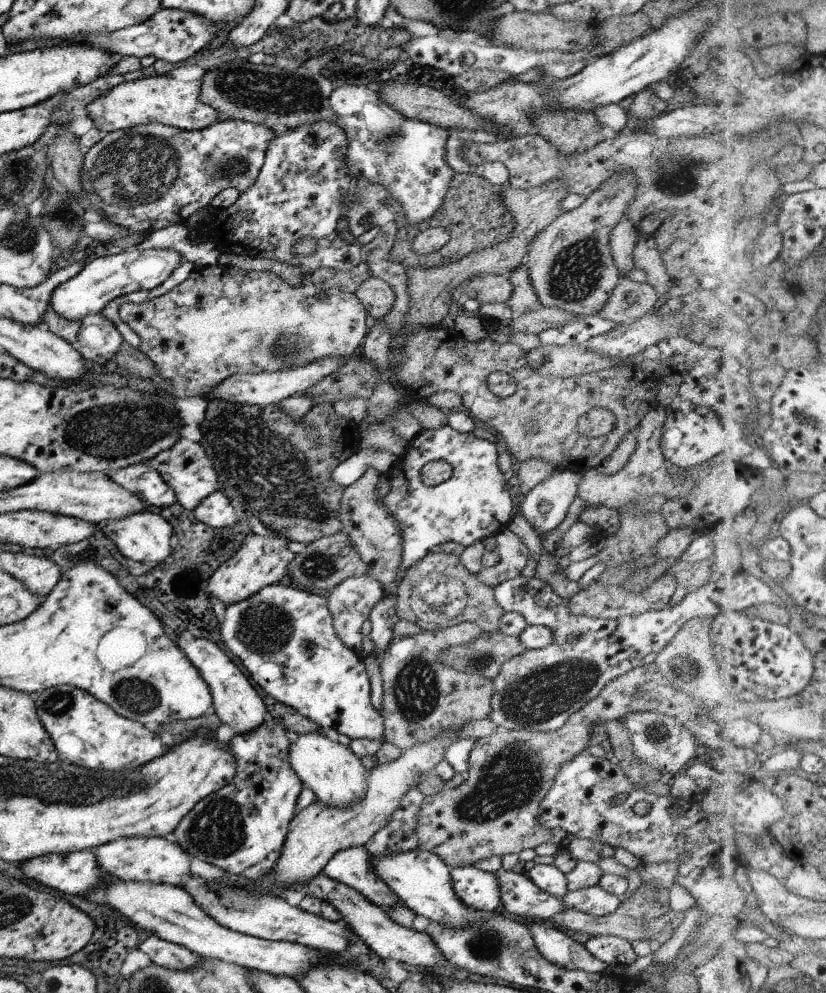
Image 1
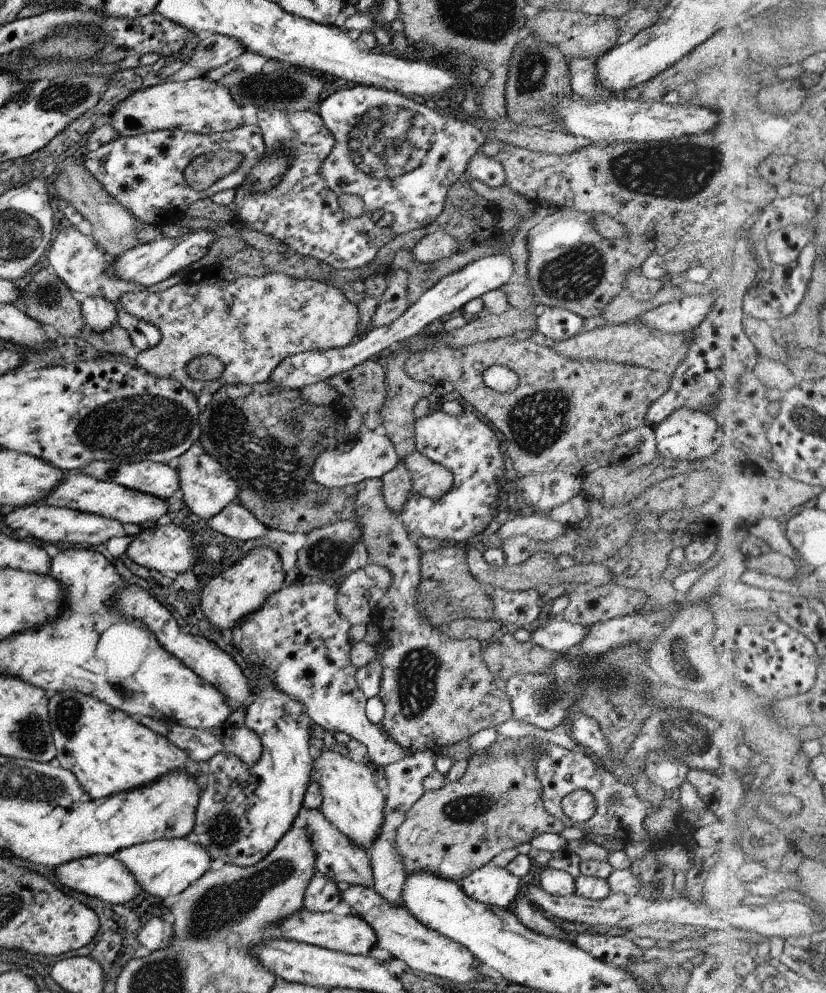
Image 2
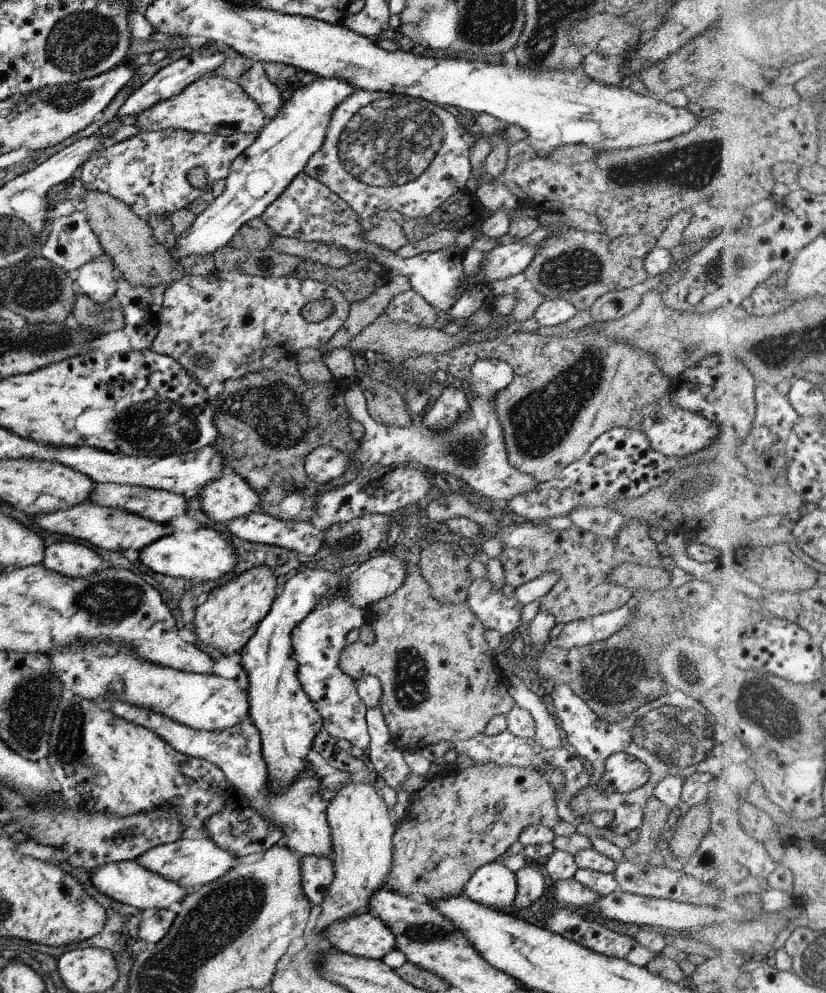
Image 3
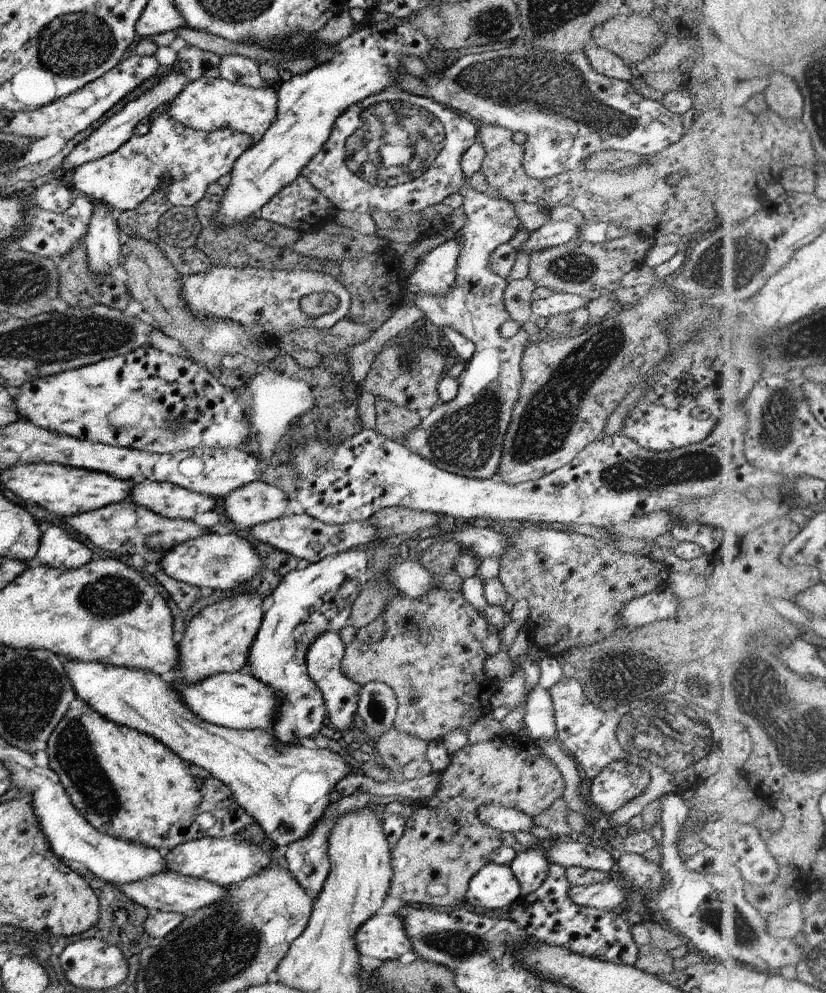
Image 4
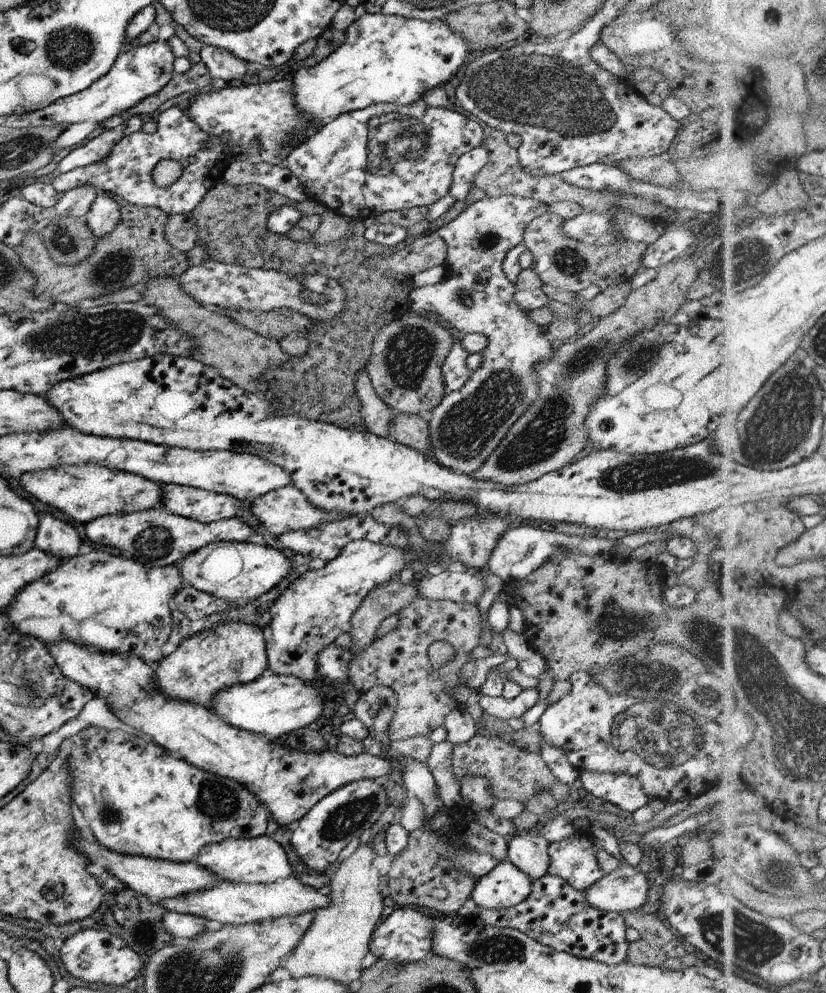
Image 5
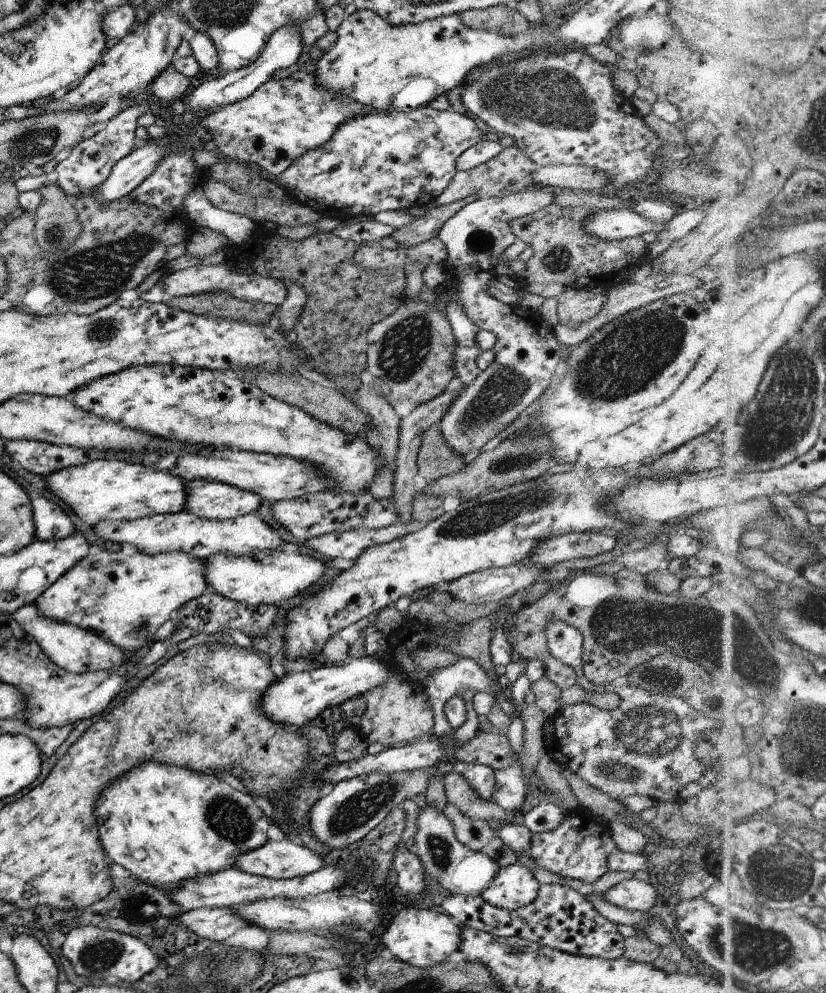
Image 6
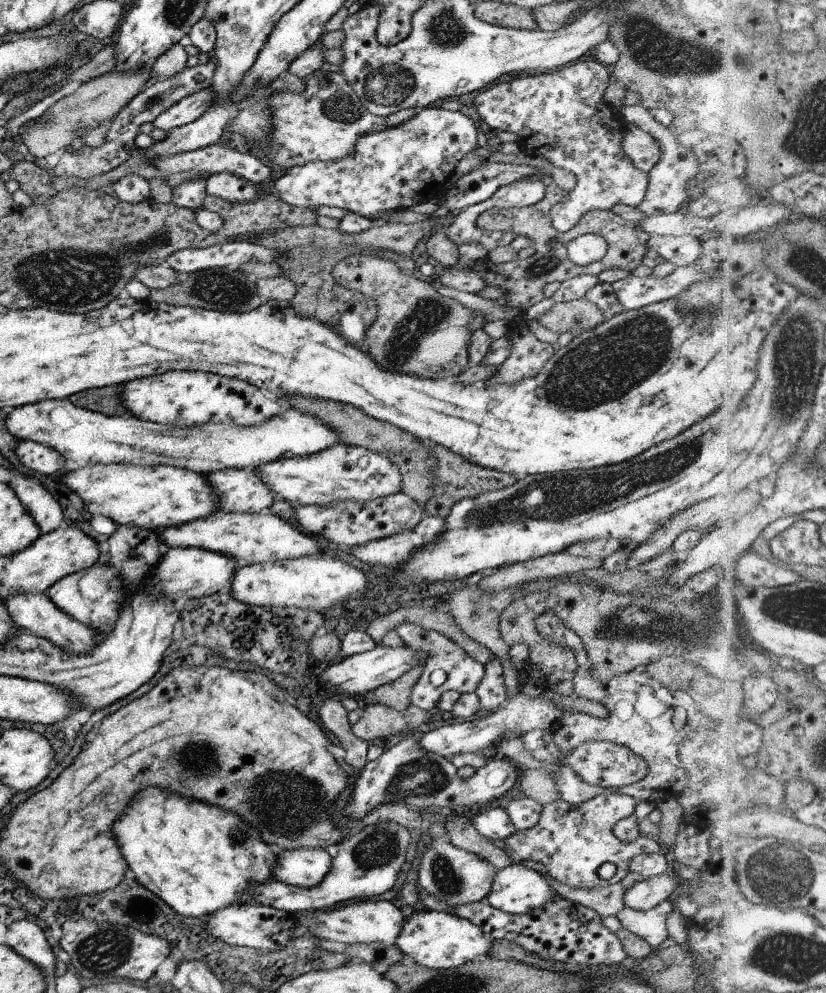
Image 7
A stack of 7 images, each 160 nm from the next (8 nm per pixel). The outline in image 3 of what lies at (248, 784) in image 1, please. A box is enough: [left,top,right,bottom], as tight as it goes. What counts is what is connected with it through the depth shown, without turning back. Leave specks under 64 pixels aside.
[204,568,346,857]

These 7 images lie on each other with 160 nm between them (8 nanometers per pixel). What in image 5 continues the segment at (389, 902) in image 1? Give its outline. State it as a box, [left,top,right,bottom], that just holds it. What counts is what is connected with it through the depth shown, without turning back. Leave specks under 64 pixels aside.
[45,641,396,828]

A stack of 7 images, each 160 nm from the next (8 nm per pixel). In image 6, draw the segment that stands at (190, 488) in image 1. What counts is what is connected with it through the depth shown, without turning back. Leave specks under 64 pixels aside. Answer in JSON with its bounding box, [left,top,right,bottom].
[269,491,397,544]

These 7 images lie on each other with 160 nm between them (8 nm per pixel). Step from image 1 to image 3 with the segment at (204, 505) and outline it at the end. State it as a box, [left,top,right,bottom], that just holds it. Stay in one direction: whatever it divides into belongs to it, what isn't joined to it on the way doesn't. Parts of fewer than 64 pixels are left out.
[225,510,326,556]

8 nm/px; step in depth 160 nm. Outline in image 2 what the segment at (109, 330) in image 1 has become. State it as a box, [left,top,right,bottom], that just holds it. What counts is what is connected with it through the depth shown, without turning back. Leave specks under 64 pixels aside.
[80,297,120,335]

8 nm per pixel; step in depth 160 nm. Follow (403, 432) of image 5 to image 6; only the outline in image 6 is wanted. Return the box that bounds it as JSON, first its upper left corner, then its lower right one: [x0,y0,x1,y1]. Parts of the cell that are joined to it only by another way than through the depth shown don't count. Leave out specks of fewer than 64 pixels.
[416,424,464,483]

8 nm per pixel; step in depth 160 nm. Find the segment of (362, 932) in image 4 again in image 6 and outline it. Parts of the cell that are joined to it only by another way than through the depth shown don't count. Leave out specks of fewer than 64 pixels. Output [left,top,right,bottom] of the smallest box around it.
[380,907,462,968]

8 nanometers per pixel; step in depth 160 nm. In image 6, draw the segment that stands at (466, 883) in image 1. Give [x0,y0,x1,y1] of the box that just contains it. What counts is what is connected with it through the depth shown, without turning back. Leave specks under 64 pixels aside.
[479,862,538,910]

